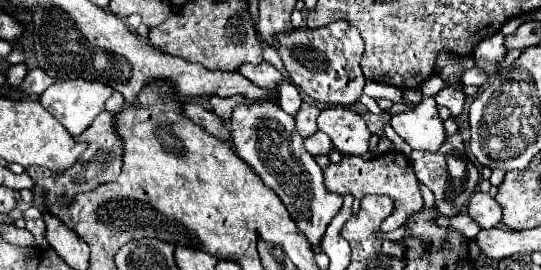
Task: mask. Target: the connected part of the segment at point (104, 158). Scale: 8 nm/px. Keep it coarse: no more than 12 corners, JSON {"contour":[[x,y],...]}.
{"contour":[[115,113],[79,135],[87,149],[65,171],[29,167],[35,203],[65,203],[121,173]]}

